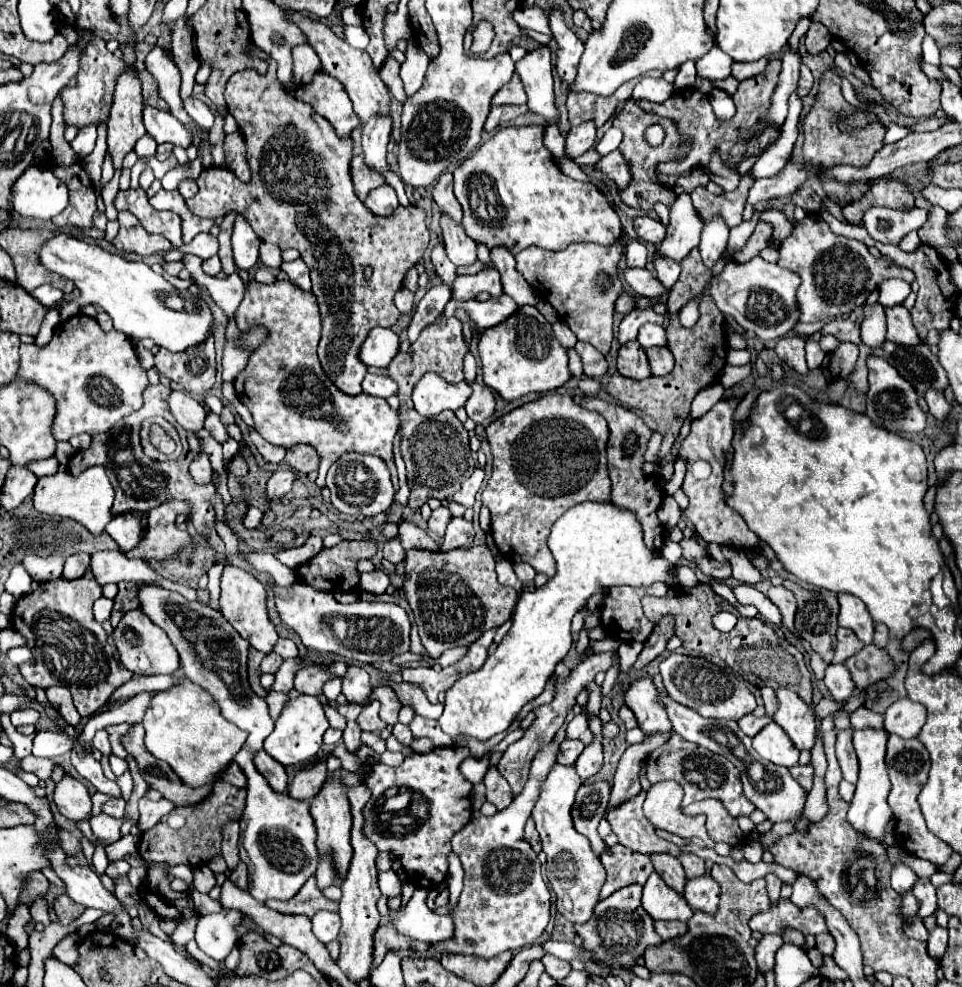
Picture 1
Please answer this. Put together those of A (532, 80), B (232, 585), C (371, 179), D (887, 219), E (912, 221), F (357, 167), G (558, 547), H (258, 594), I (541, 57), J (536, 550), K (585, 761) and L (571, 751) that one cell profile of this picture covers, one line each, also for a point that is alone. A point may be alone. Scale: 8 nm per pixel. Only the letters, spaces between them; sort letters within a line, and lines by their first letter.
A I
B H
C F
D E
G
J
K
L

